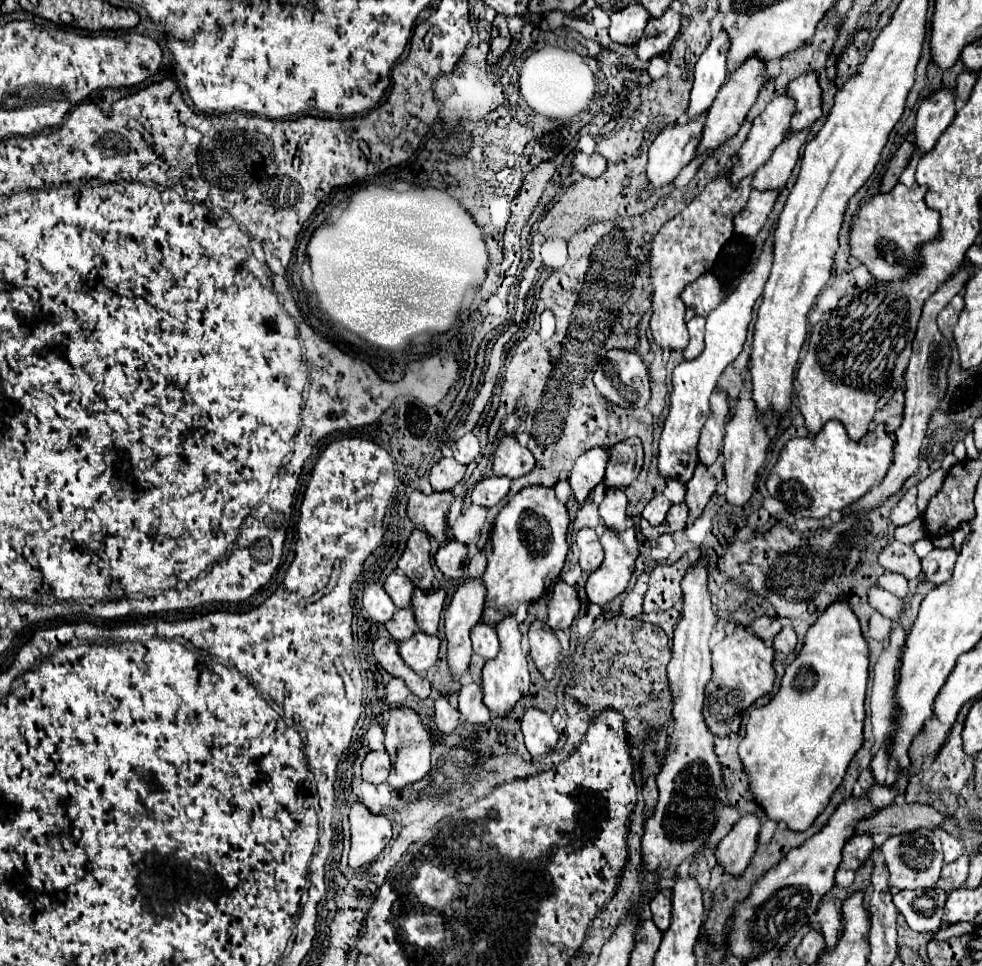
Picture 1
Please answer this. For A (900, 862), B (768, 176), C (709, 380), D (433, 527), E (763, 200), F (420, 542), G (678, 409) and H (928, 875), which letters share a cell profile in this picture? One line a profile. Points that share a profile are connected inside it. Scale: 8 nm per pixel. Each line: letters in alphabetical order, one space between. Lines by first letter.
A H
B
C G
D
E
F

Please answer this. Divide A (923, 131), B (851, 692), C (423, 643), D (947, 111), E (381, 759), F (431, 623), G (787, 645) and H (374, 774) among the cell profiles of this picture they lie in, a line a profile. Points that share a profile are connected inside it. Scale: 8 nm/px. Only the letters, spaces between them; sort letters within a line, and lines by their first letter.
A D
B
C
E H
F
G

